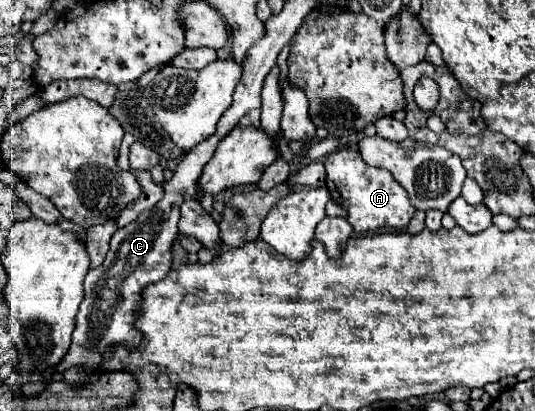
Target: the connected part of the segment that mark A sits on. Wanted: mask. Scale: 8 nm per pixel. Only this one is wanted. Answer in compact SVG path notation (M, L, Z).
M338 150L330 154L324 162L328 178L326 188L330 192L330 198L348 210L348 220L356 234L376 232L384 228L406 228L412 214L416 212L414 206L410 206L410 200L406 198L406 192L398 182L394 182L394 176L386 170L374 170L372 166L366 166L362 162L362 156L358 150Z

